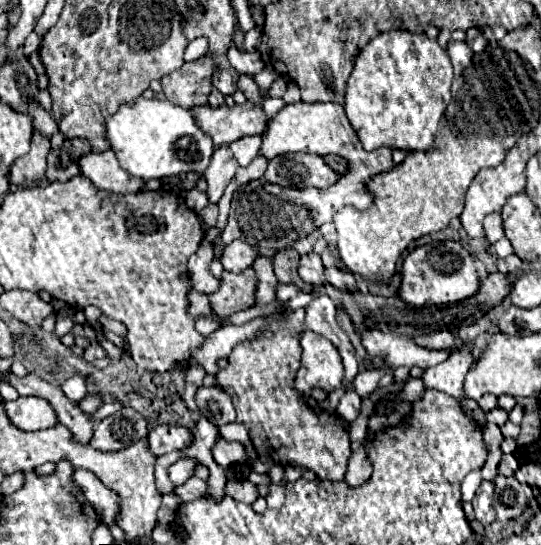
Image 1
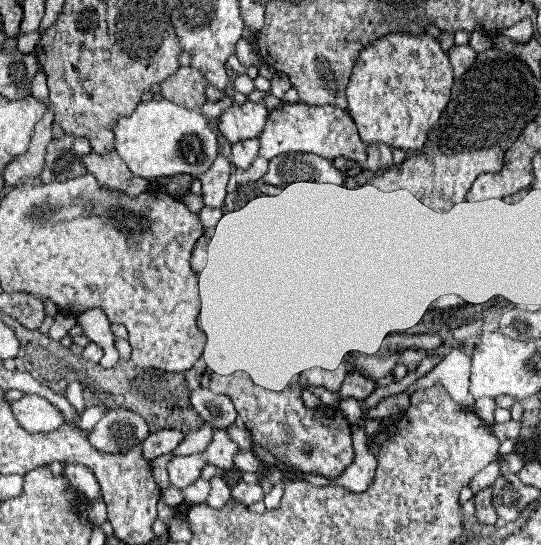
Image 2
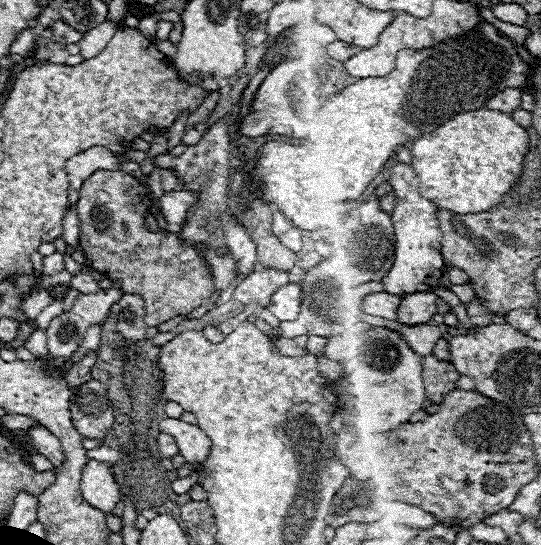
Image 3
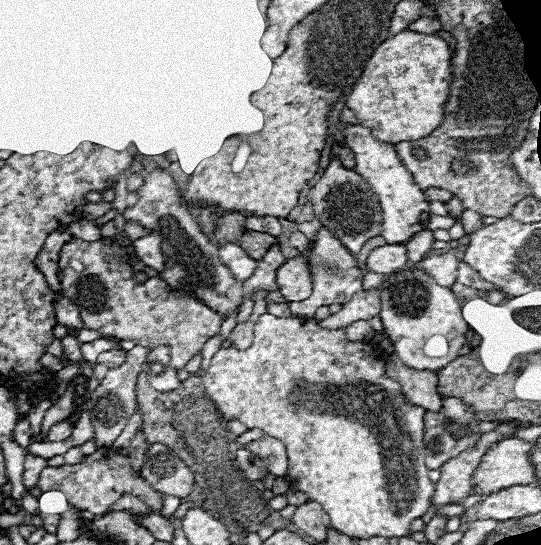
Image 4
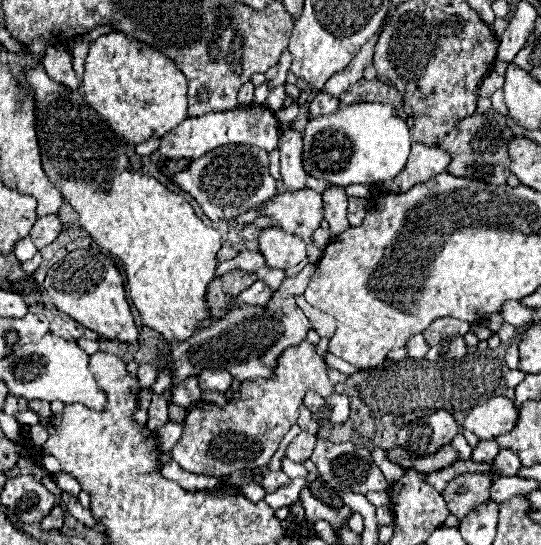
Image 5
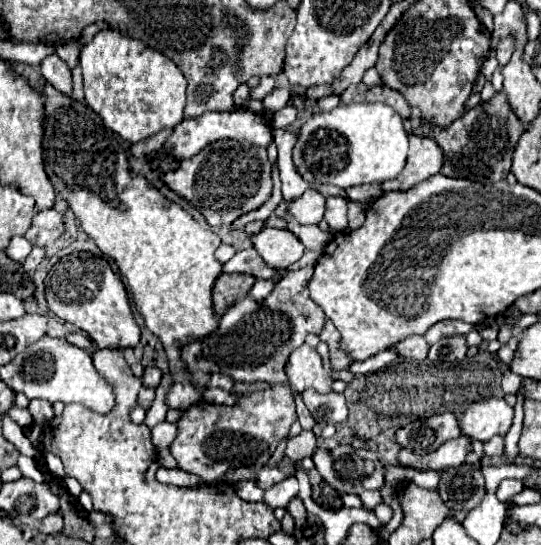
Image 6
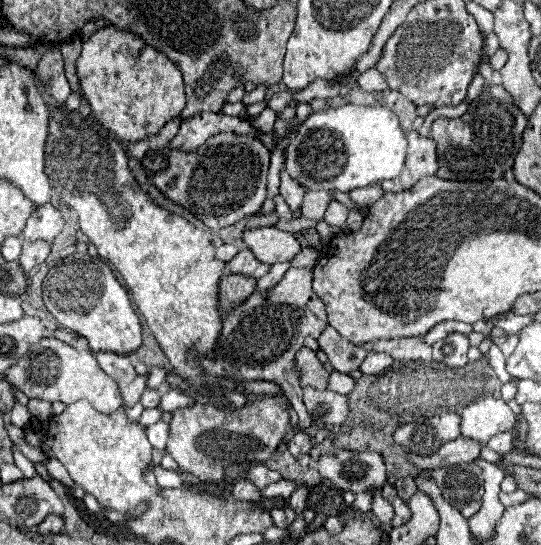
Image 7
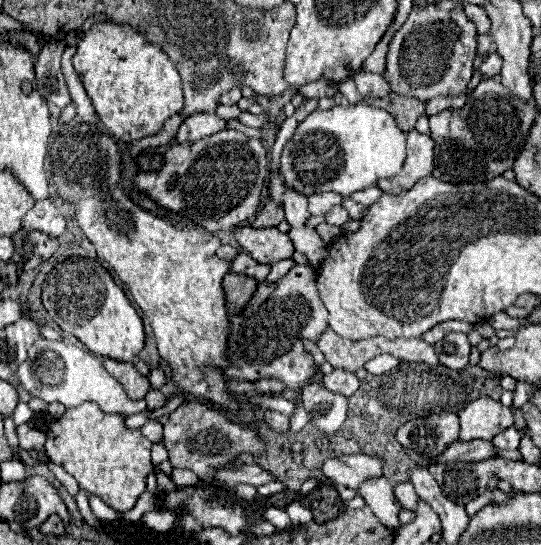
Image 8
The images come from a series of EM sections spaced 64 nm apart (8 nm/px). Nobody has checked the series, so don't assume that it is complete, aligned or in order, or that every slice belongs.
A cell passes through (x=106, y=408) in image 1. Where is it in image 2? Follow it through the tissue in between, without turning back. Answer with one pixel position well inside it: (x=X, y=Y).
(x=90, y=416)

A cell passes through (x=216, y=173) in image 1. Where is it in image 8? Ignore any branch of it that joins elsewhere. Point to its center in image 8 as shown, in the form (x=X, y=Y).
(x=338, y=216)

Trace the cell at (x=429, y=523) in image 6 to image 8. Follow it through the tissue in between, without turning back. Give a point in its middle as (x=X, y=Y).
(x=409, y=539)

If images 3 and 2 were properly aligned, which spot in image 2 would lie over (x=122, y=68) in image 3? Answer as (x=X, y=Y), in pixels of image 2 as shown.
(x=459, y=450)

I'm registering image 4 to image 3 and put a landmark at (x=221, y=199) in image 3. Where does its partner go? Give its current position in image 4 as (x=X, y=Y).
(x=189, y=222)

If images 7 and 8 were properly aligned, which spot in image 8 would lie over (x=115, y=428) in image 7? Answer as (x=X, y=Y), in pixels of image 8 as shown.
(x=115, y=428)

